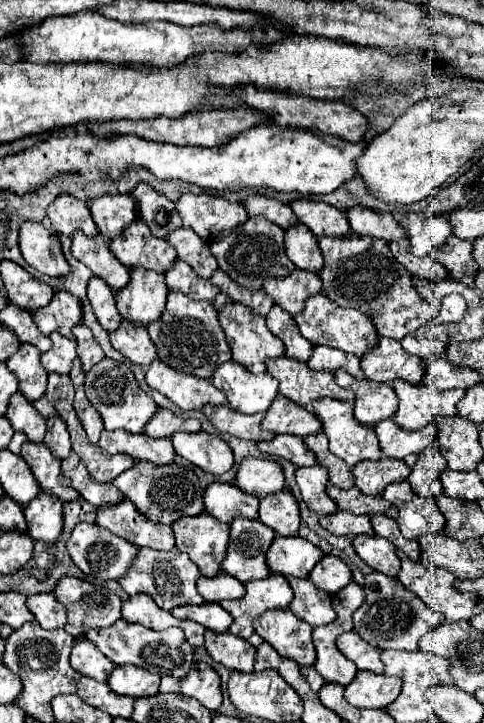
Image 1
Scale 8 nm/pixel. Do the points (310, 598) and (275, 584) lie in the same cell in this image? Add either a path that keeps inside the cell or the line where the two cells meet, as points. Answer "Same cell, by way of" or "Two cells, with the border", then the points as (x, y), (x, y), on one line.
Two cells, with the border (287, 578), (288, 583), (290, 584), (290, 587), (292, 588), (294, 594), (294, 598), (292, 599), (289, 608)

